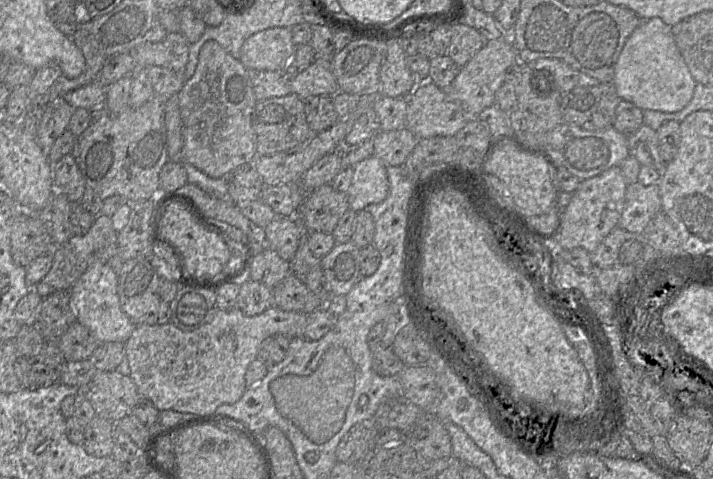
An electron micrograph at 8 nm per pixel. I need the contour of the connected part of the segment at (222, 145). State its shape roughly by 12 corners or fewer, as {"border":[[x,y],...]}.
{"border":[[206,42],[178,93],[182,163],[256,159],[248,70]]}

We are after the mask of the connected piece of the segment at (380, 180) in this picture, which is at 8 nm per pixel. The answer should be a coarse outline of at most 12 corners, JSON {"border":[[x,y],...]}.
{"border":[[372,155],[353,168],[346,193],[360,212],[390,191],[387,166]]}

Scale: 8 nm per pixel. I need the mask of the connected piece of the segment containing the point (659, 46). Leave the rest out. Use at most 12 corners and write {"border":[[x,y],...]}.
{"border":[[657,17],[628,37],[613,84],[643,111],[678,112],[697,82]]}

